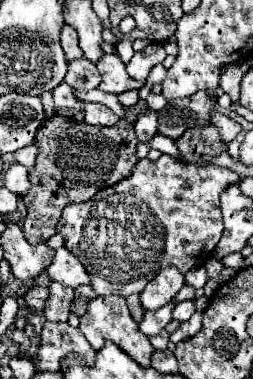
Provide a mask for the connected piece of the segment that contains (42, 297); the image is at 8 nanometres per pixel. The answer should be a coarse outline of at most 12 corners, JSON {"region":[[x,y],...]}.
{"region":[[29,288],[25,302],[33,310],[43,310],[49,290]]}

